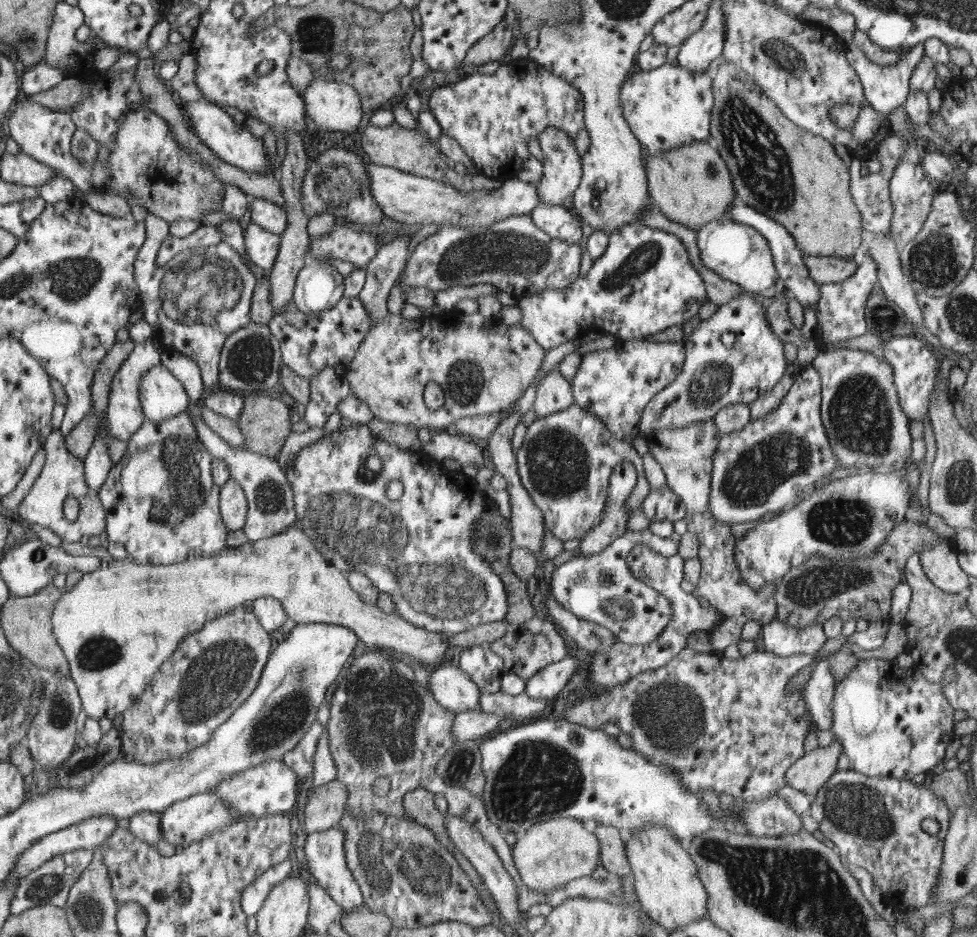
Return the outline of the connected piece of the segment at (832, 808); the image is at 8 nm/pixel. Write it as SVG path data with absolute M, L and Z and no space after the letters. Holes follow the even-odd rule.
M849 768L834 772L811 802L810 816L818 821L819 830L841 853L848 864L865 868L879 886L885 902L893 908L924 907L930 902L932 891L940 879L943 842L951 820L946 804L927 787L911 781L891 777L866 777ZM926 818L934 818L940 825L938 834L927 834L920 825Z

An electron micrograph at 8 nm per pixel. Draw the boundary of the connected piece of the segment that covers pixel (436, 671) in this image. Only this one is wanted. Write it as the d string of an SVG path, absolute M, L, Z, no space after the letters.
M454 657L431 669L430 692L442 708L454 713L480 710L478 685L459 668Z

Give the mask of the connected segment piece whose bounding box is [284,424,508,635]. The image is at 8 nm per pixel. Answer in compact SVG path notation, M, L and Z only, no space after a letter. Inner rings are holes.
M349 424L340 433L322 438L314 442L311 446L305 447L296 454L296 458L287 465L284 472L286 480L290 483L293 492L293 501L295 504L295 513L306 535L313 540L318 551L325 556L325 559L332 563L337 569L342 569L346 574L351 571L363 570L370 580L380 591L389 591L394 600L397 601L399 607L406 612L408 620L416 620L420 614L414 614L410 600L401 594L400 586L398 586L397 567L410 562L442 562L442 564L458 564L466 570L470 570L474 576L486 580L486 572L488 572L488 588L484 588L480 594L478 590L474 590L474 600L470 604L462 604L464 608L464 618L452 614L452 620L444 622L440 620L440 614L436 618L436 622L426 622L424 626L428 626L430 631L444 630L445 634L458 634L462 630L456 630L456 626L460 628L460 624L464 624L464 628L468 626L478 626L487 622L502 621L506 618L508 612L508 598L506 596L506 588L502 580L494 574L492 568L474 552L474 523L482 517L482 512L486 511L489 506L490 499L485 495L483 490L478 489L476 480L468 478L468 475L460 474L460 471L450 471L442 466L442 461L432 462L432 478L430 478L430 462L428 458L420 456L420 454L408 454L402 452L394 444L388 444L382 439L370 433L366 425ZM399 480L403 486L403 494L397 501L390 501L387 495L387 486L390 481ZM406 537L412 542L406 544ZM412 546L412 558L410 552L406 552L404 558L404 547Z

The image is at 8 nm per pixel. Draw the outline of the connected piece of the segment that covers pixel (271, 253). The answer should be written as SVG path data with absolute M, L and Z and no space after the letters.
M254 222L248 224L244 232L245 250L255 266L271 269L274 260L277 260L278 244L280 238L277 233L272 233Z

